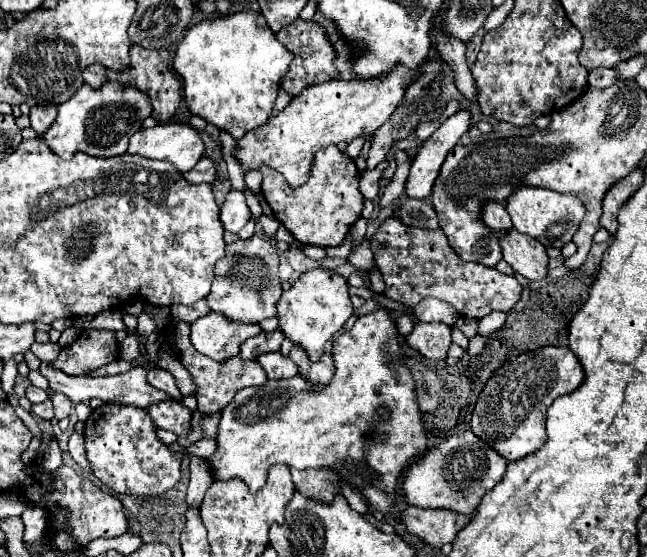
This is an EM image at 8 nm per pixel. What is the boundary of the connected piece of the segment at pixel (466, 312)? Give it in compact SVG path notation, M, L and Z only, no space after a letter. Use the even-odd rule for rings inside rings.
M396 218L384 220L370 240L374 262L386 282L386 296L414 308L420 300L432 296L444 300L460 312L462 318L480 320L490 312L510 312L520 300L522 286L514 276L496 272L496 268L464 262L450 248L442 230L420 230L404 226Z

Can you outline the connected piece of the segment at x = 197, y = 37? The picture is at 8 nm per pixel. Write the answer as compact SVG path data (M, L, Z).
M236 12L192 26L178 44L172 66L184 82L188 110L240 140L272 116L280 80L288 72L292 58L260 12Z

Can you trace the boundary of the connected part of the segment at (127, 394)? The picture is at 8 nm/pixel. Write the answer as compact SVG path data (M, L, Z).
M42 362L40 364L40 374L48 380L50 388L54 392L62 392L66 394L72 402L88 402L92 398L100 398L104 402L110 402L110 404L132 404L132 406L138 406L138 408L148 408L152 404L158 404L162 400L172 400L172 396L168 396L166 392L158 390L158 388L152 388L146 380L146 368L138 366L138 368L132 368L124 374L116 374L116 376L104 376L104 378L88 378L88 376L68 376L64 372L60 372L58 368L54 368L52 364L46 364Z

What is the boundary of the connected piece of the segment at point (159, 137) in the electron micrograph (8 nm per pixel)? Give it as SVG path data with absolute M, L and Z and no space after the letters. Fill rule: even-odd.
M158 124L154 128L140 128L130 138L128 154L168 160L178 172L188 172L202 158L204 142L186 124Z

